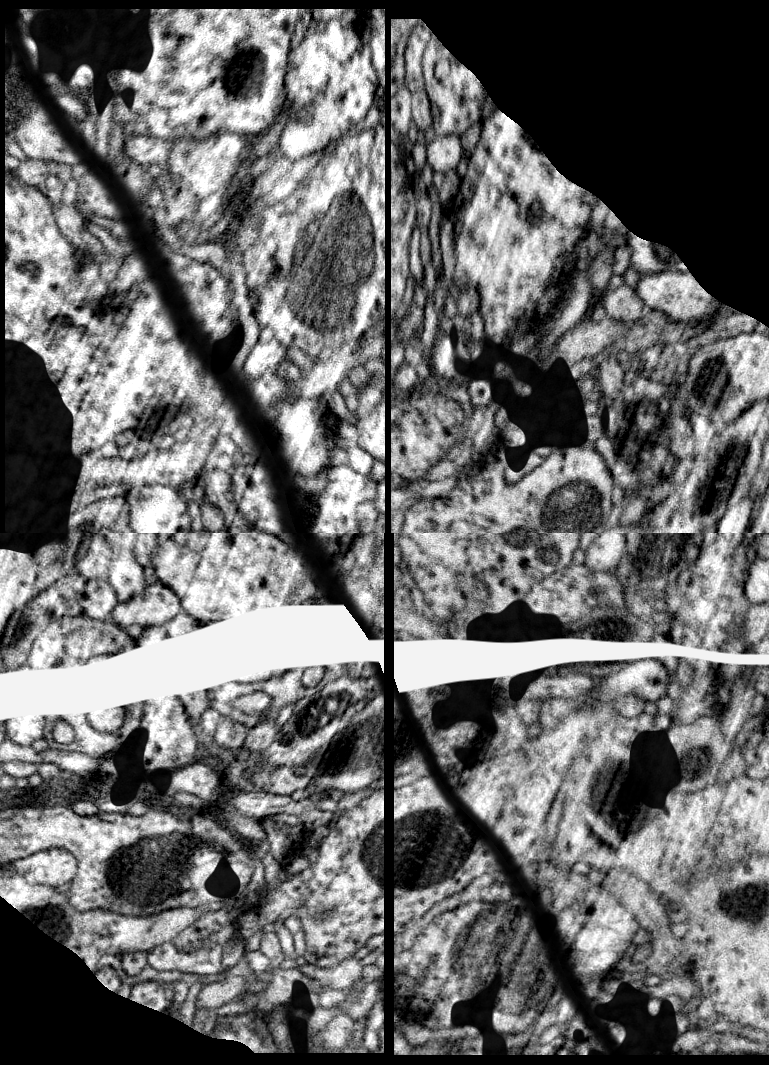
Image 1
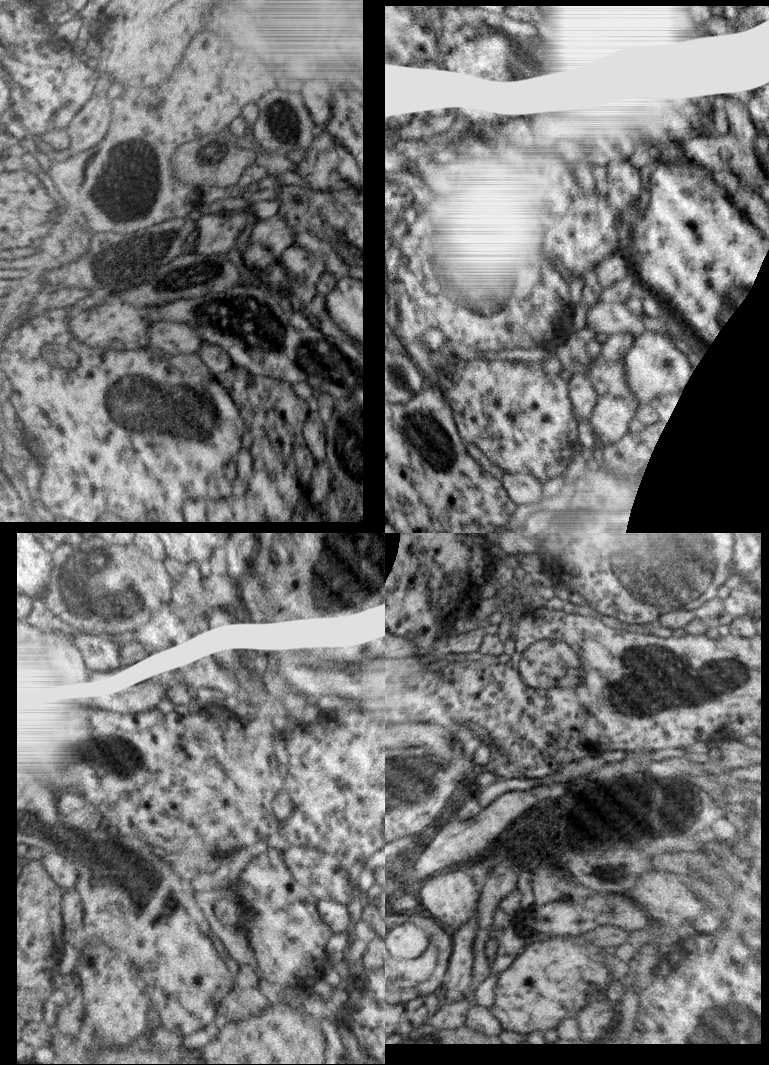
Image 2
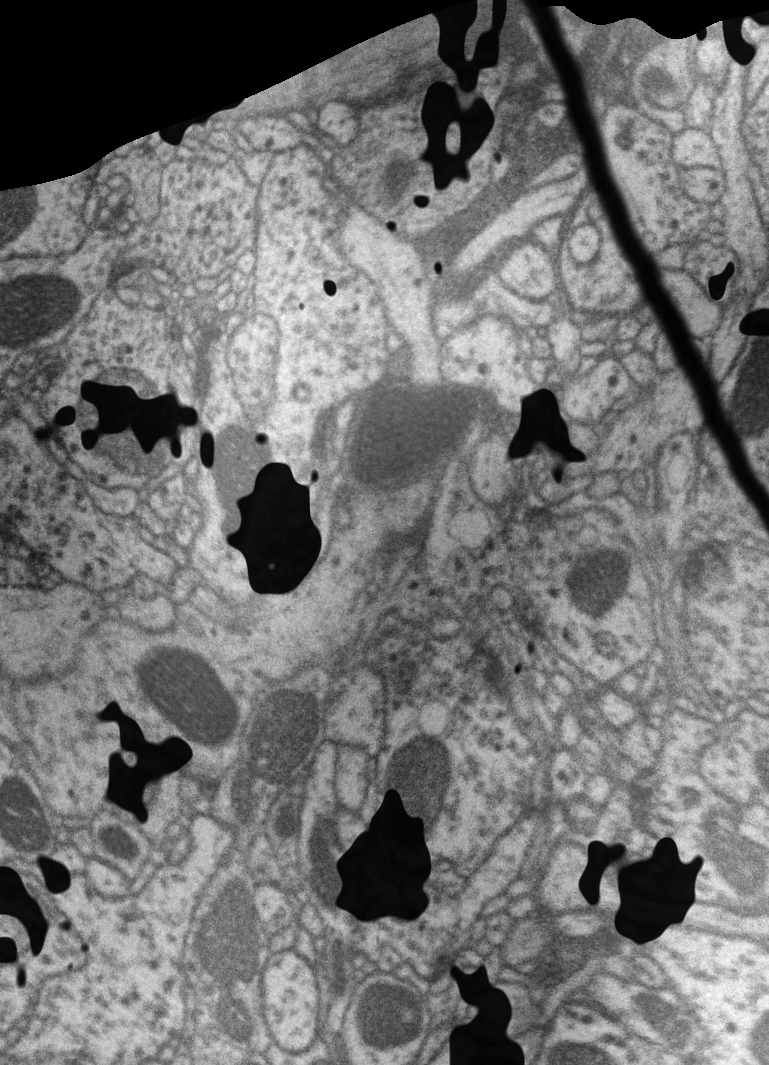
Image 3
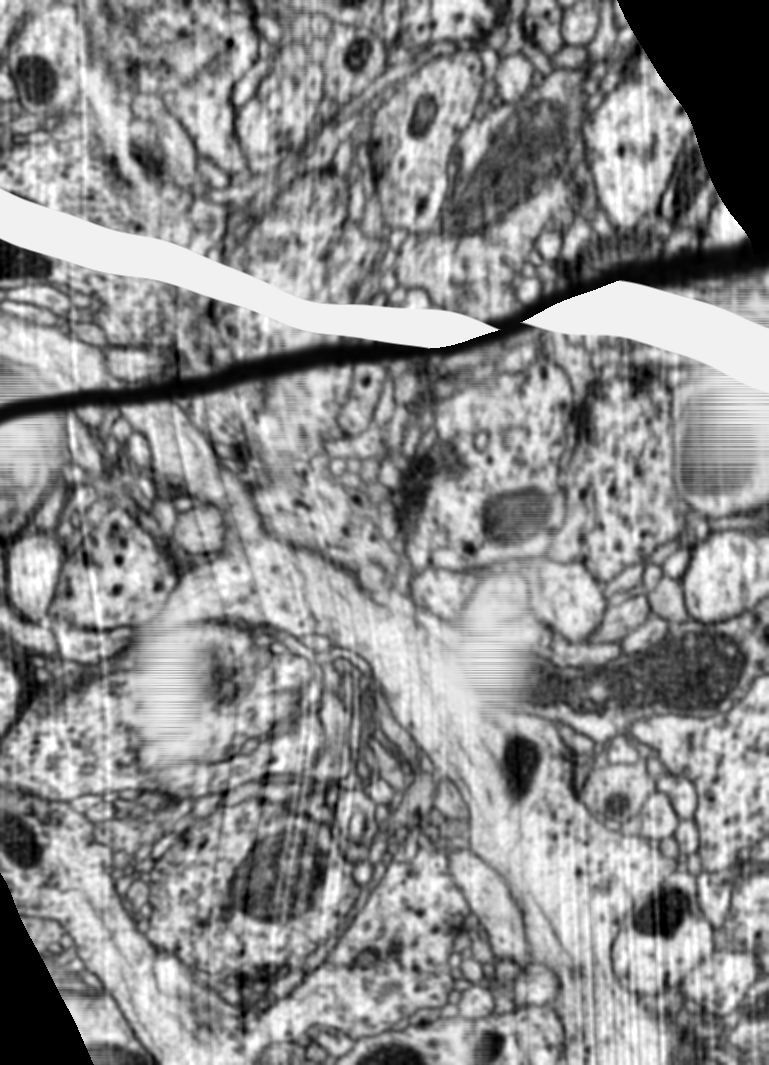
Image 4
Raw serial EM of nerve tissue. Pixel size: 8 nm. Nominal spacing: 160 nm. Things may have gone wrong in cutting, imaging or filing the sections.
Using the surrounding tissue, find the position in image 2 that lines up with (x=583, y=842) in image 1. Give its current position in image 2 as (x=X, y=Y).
(x=76, y=165)

